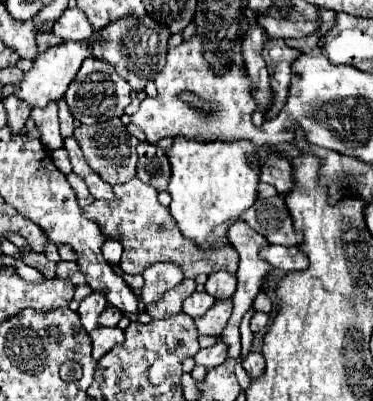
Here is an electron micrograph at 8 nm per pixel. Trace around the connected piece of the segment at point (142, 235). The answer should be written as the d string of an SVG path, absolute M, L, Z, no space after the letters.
M133 178L125 184L113 186L115 198L113 200L93 200L89 206L83 208L83 216L91 218L99 224L105 238L119 240L123 244L123 256L119 268L127 274L143 274L147 266L157 262L171 262L181 268L185 278L195 278L199 274L213 274L219 270L237 272L237 254L233 248L223 248L211 254L203 254L195 242L187 242L179 232L169 208L161 206L157 200L157 190L143 184L139 178Z

